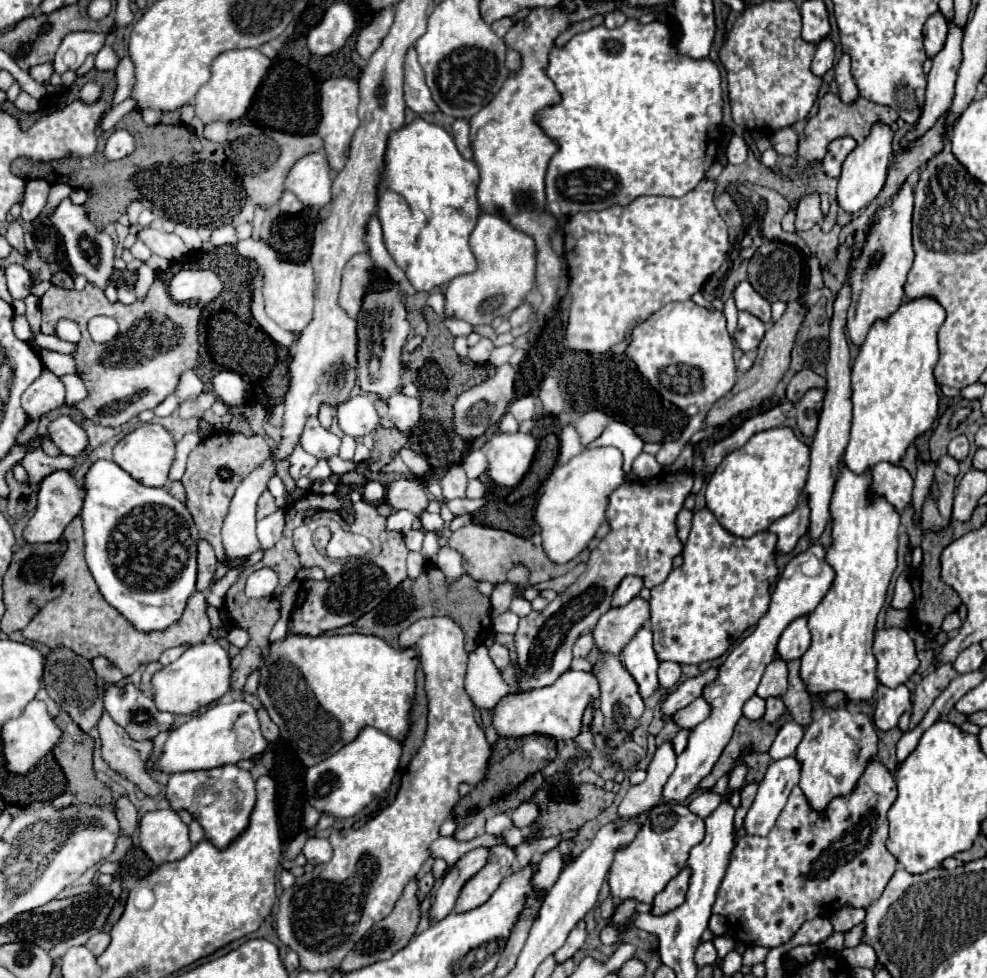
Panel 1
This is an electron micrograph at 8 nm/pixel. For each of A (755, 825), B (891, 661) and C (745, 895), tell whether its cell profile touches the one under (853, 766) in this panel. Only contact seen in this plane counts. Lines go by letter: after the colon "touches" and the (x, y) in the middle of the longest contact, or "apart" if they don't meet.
A: touches (799, 767)
B: apart
C: touches (834, 797)

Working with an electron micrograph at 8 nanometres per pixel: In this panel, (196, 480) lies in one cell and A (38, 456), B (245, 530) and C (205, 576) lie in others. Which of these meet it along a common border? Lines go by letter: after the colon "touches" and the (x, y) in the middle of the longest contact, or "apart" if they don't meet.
A: apart
B: touches (230, 503)
C: touches (212, 548)

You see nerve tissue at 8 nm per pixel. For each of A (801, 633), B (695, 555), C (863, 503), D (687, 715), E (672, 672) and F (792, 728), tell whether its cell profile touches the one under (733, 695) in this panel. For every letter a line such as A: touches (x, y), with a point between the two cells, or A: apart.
A: touches (783, 631)
B: touches (770, 600)
C: touches (831, 582)
D: touches (707, 716)
E: apart
F: apart

